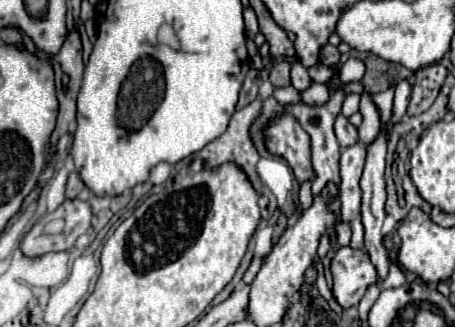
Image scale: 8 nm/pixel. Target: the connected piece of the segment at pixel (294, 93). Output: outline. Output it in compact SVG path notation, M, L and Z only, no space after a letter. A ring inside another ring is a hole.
M276 86L274 94L272 94L280 104L292 104L292 102L300 102L300 94L294 86Z

